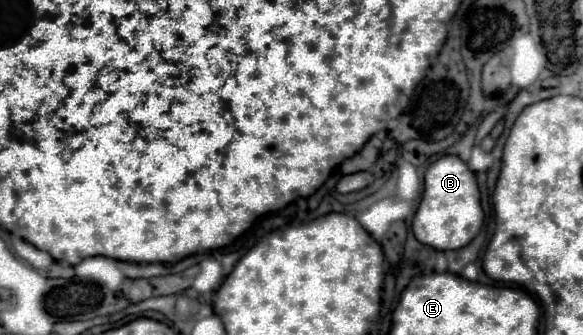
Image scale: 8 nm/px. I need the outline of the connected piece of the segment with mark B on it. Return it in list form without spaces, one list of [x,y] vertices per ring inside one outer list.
[[[443,155],[425,171],[423,199],[413,217],[411,229],[417,241],[437,251],[455,251],[473,241],[483,225],[483,209],[479,201],[479,187],[475,173],[455,155]]]

